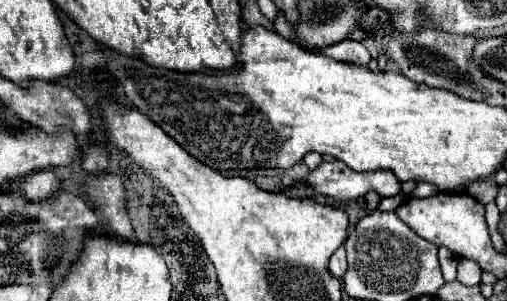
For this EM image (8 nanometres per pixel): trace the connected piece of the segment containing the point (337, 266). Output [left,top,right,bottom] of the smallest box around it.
[330,246,348,278]

